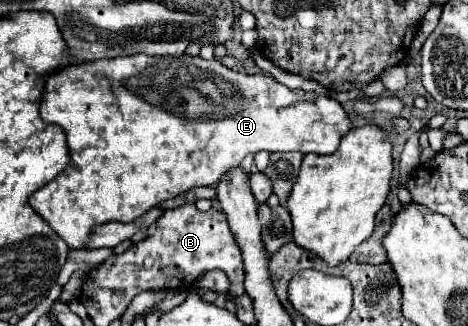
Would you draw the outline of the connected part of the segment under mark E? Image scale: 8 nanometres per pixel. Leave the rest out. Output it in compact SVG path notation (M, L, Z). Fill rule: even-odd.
M137 53L137 55L129 55L129 57L115 57L115 59L99 59L99 61L91 61L91 63L71 63L65 65L63 69L57 69L55 73L51 73L45 81L45 89L43 89L43 97L41 97L41 107L39 113L43 117L43 121L49 121L49 125L59 125L65 135L67 135L67 147L69 147L69 165L67 169L63 169L63 173L59 173L53 181L49 181L45 187L41 187L39 191L35 191L29 197L29 205L51 225L51 229L71 247L71 249L81 249L87 239L89 233L93 229L93 225L101 225L107 221L119 221L119 223L131 223L137 217L141 217L143 213L147 213L151 207L155 207L157 203L163 203L171 197L177 197L193 187L207 187L207 185L215 185L229 169L237 167L245 155L249 153L257 153L261 149L265 151L299 151L303 155L307 153L319 153L319 155L331 155L335 153L335 149L339 147L339 141L343 135L347 135L353 129L353 123L347 115L347 111L341 107L341 103L337 103L333 97L327 95L317 95L311 91L303 91L303 89L289 89L281 83L277 83L271 75L245 75L245 73L235 73L231 69L227 69L219 59L213 61L203 61L199 57L189 57L189 55L181 55L181 57L151 57L145 53Z

